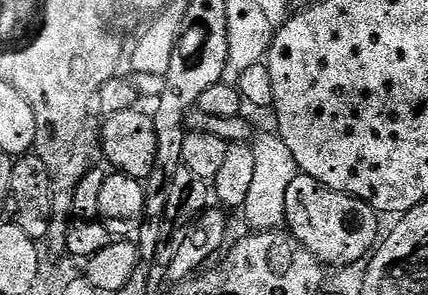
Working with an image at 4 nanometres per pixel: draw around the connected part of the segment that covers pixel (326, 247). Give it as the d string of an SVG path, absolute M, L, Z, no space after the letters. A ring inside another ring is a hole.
M300 175L289 183L289 191L285 191L285 215L289 232L327 267L362 262L376 248L381 237L381 217L373 207L361 199L333 191L312 177Z

